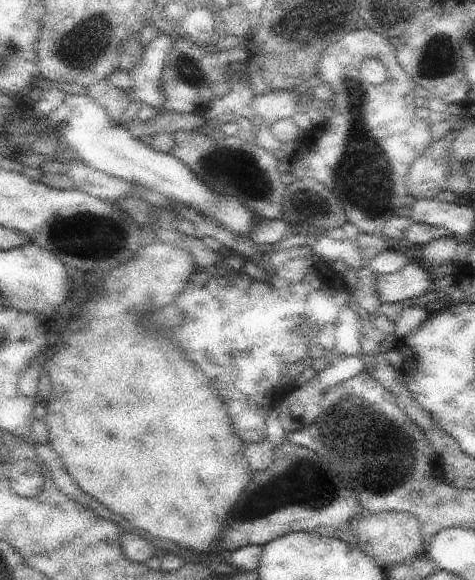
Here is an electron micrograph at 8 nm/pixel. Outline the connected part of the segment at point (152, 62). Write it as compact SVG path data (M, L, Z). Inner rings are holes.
M159 32L152 42L144 45L141 65L135 67L131 73L134 79L133 93L137 101L149 104L157 110L163 108L167 101L163 89L163 71L173 44L170 36Z

